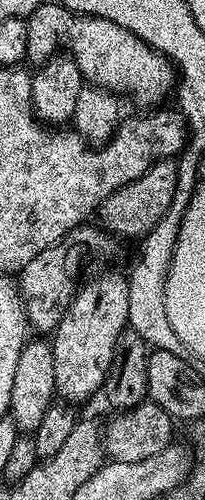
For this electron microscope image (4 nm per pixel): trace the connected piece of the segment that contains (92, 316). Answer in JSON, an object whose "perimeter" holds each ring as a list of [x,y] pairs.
{"perimeter":[[[101,273],[89,282],[82,284],[73,294],[73,301],[67,307],[63,319],[51,334],[51,344],[55,355],[55,387],[60,396],[66,400],[78,403],[88,397],[98,396],[102,392],[105,376],[108,374],[115,355],[116,341],[127,329],[128,321],[128,276],[121,273]]]}

